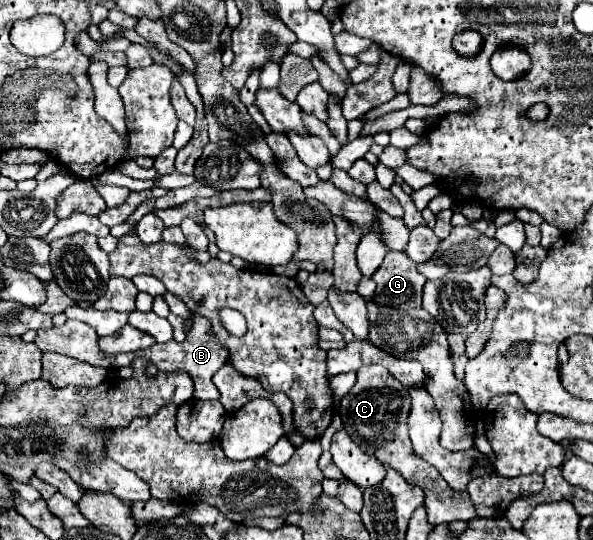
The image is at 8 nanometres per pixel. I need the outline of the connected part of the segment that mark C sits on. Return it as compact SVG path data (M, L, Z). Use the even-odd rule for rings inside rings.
M363 366L357 370L355 386L341 398L339 402L339 416L343 420L343 428L357 442L367 454L373 454L379 462L399 470L409 482L421 486L425 490L425 506L431 524L453 522L453 520L471 520L475 518L475 508L467 492L455 492L439 474L437 470L427 464L423 458L413 454L411 440L407 436L407 416L411 408L411 400L407 390L401 390L401 382L395 380L387 368L383 366ZM389 388L389 390L379 390Z

